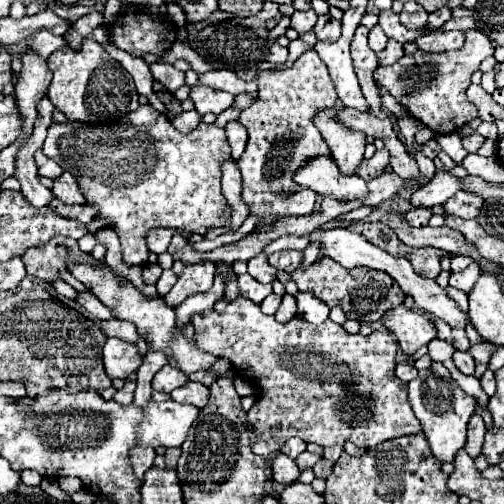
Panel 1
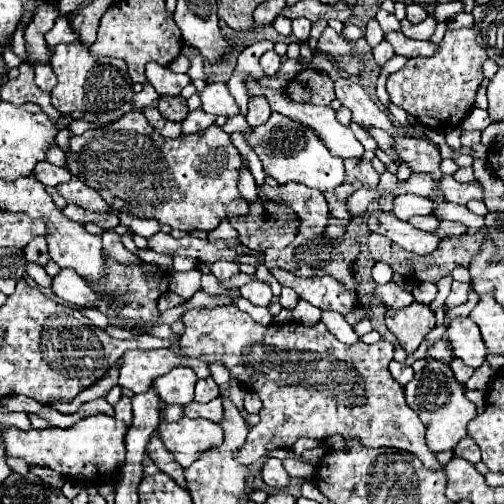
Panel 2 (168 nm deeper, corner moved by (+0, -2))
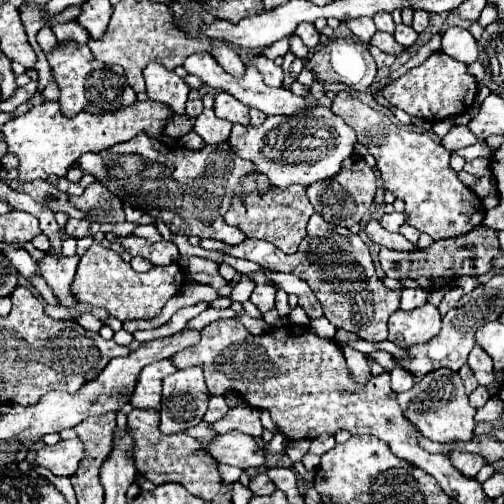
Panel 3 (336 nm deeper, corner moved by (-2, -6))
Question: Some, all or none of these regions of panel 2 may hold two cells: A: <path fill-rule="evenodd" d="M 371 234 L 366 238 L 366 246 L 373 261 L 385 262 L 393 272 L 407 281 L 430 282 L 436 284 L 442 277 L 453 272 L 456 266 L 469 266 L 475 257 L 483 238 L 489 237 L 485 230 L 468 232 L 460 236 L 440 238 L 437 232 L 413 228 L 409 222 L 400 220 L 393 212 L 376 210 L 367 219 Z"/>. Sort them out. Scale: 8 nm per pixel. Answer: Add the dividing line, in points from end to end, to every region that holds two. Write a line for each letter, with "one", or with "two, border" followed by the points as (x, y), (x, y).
A: two, border (371, 232), (380, 233), (403, 249), (419, 255), (430, 253), (442, 238)

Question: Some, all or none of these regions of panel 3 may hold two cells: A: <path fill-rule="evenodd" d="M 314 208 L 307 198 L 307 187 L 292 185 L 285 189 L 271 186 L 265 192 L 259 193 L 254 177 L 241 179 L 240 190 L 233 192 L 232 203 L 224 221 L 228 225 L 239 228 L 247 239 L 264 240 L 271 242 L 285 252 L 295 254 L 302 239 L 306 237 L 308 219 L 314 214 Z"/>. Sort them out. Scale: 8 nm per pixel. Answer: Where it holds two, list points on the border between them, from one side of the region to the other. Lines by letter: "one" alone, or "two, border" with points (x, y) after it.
A: one

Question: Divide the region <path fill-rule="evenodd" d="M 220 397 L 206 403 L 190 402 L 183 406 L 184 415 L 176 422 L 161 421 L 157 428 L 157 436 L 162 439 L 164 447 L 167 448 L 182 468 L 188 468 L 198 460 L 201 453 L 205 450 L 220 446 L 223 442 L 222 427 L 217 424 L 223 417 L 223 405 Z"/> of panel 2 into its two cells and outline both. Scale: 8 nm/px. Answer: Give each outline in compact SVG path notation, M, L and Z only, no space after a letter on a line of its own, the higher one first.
M220 397L206 403L193 401L183 406L183 412L189 418L205 418L205 420L218 423L223 417L222 404Z
M186 415L176 422L162 420L156 433L182 468L188 468L205 450L220 446L223 442L223 431L219 424Z

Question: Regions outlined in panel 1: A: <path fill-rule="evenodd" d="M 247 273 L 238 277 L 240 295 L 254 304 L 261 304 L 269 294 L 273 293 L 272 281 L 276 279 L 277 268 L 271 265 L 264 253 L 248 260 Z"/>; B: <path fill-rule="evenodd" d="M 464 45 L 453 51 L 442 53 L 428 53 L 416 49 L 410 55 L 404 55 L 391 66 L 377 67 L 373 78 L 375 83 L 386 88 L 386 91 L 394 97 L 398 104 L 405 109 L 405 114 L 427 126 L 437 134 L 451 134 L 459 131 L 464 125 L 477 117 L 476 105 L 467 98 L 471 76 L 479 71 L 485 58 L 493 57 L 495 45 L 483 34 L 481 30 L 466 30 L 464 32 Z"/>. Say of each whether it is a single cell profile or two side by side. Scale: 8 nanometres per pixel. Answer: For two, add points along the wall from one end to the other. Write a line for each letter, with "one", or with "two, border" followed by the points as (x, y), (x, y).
A: two, border (247, 273), (259, 281), (270, 283)
B: one

